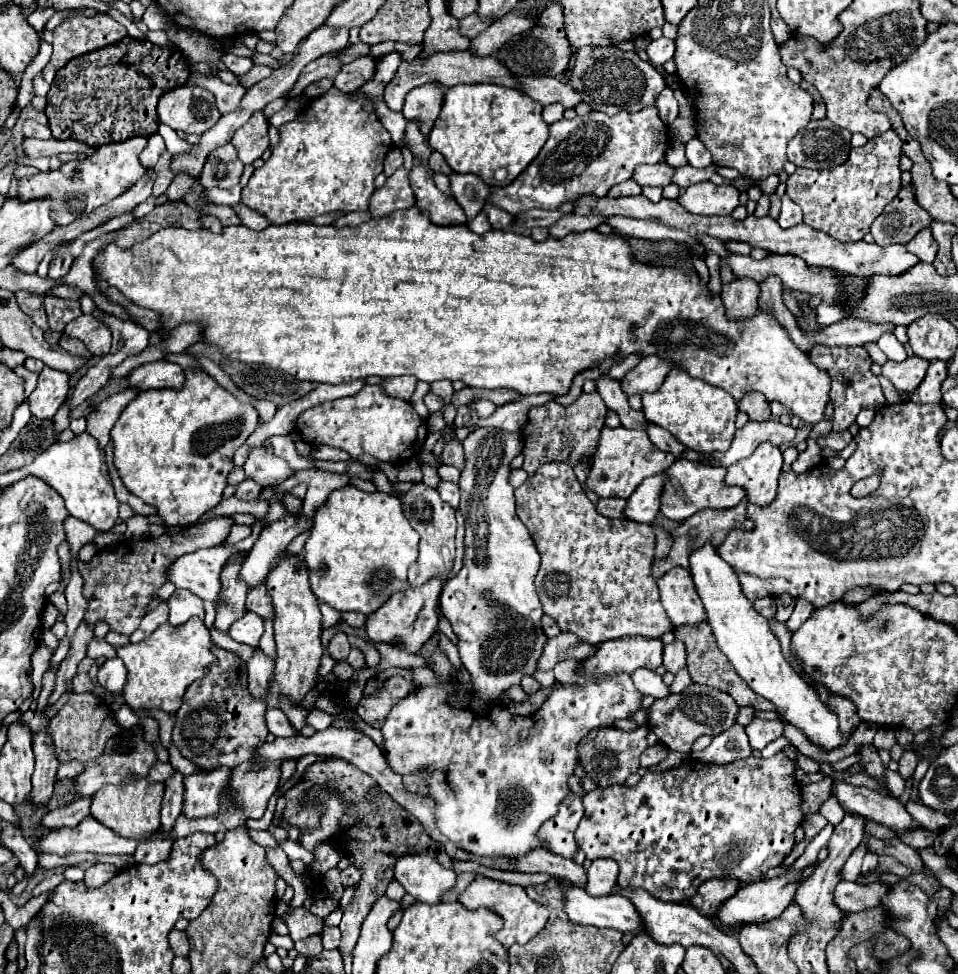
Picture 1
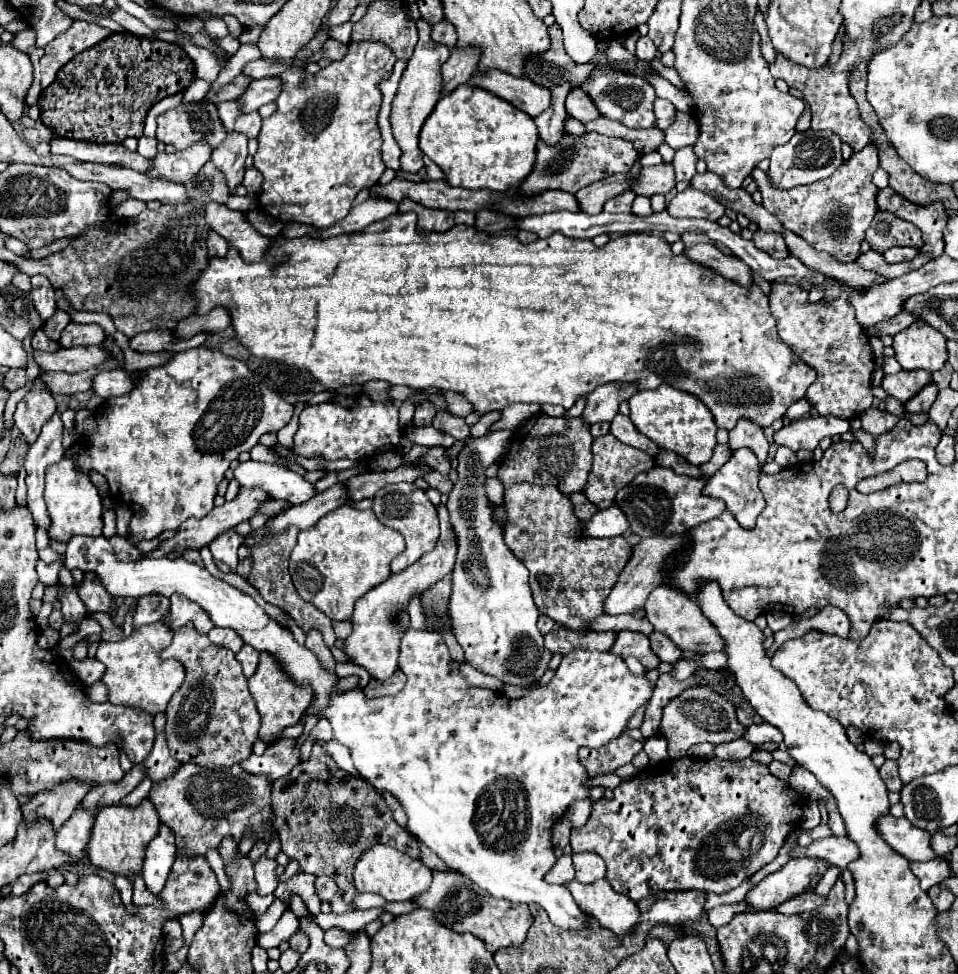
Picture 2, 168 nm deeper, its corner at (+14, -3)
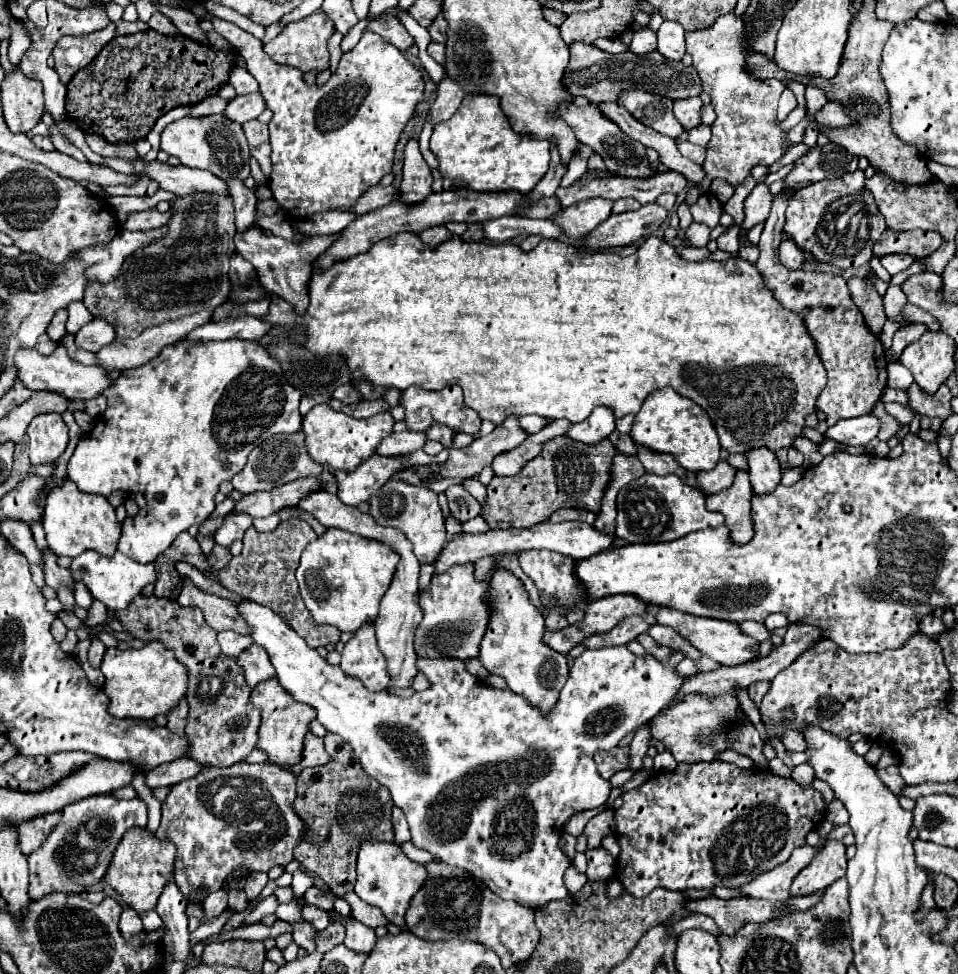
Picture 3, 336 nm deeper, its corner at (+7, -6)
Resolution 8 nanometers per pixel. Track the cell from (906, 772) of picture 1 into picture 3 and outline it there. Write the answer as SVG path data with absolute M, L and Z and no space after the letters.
M897 764L887 766L885 770L879 770L877 774L879 774L879 778L883 780L883 784L887 784L887 788L889 788L889 790L893 790L897 796L901 796L903 788L905 788L907 784L905 784L905 780L901 780L901 774L899 774Z

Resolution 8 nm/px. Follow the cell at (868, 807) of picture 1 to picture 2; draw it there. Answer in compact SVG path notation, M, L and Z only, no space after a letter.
M882 817L882 821L878 821L878 831L886 839L886 843L908 861L932 861L938 857L930 847L930 833L914 829L914 825L910 825L910 821L906 821L904 817Z

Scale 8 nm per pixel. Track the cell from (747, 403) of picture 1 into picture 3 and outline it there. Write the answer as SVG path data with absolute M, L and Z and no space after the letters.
M753 448L753 452L745 452L749 464L749 478L755 494L771 492L781 482L779 460L769 448Z

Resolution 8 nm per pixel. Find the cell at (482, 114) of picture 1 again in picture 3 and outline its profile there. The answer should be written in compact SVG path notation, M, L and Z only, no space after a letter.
M467 94L451 120L435 126L431 152L439 158L445 190L517 190L527 194L549 170L549 142L515 132L497 96L489 94Z

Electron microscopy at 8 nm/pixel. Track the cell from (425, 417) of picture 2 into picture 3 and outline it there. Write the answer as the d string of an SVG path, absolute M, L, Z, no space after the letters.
M433 424L433 428L427 428L425 430L425 436L429 440L437 440L441 442L445 448L451 446L451 438L453 438L453 430L451 428L445 428L443 424Z

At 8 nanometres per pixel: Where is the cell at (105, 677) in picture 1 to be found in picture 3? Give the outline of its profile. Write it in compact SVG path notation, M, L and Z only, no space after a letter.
M91 636L93 644L89 648L89 664L93 668L99 668L101 666L101 660L103 660L103 654L105 654L105 646L101 640L97 640L97 636Z

